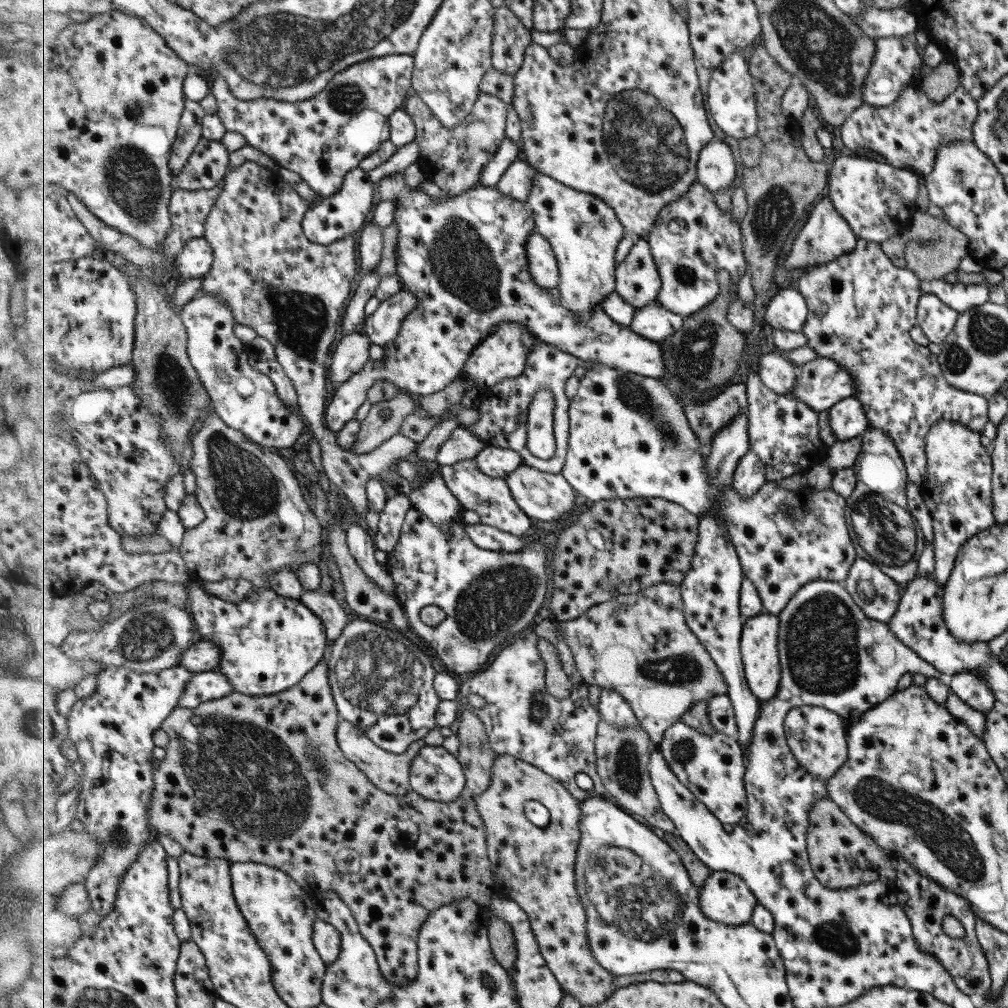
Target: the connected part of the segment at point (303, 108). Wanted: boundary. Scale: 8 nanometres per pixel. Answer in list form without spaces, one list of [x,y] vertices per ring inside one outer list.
[[[411,54],[372,58],[336,74],[321,94],[297,104],[275,98],[235,98],[220,72],[210,91],[216,96],[218,115],[227,130],[239,132],[247,144],[272,156],[281,167],[300,174],[319,196],[329,198],[339,192],[353,169],[390,140],[388,117],[404,108],[413,93],[415,69],[416,58]]]

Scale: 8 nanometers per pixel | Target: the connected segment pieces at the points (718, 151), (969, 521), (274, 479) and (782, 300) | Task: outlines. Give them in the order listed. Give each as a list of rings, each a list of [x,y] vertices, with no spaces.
[[[715,139],[701,151],[698,161],[698,180],[712,192],[729,190],[737,178],[737,162],[731,152],[732,145]]]
[[[942,419],[933,423],[925,435],[925,458],[926,473],[923,480],[918,485],[920,494],[924,499],[924,504],[931,515],[931,526],[933,531],[932,549],[934,567],[932,577],[936,582],[944,584],[948,580],[949,573],[954,565],[954,560],[961,545],[974,534],[985,530],[994,524],[992,515],[991,484],[990,474],[992,464],[989,452],[979,443],[981,434],[969,431],[965,424],[957,421],[951,422]]]
[[[215,410],[208,411],[201,422],[201,430],[192,439],[193,453],[188,464],[196,474],[197,500],[205,510],[207,518],[197,528],[187,531],[187,540],[179,548],[191,574],[209,582],[221,582],[225,578],[244,578],[252,583],[255,591],[271,587],[268,575],[272,572],[290,568],[298,574],[298,569],[308,562],[325,562],[327,556],[321,536],[321,522],[303,498],[301,486],[287,462],[279,453],[273,454],[271,449],[253,442],[239,430],[227,426]]]
[[[792,287],[779,290],[770,299],[766,309],[765,322],[773,330],[801,332],[806,320],[807,303],[799,290]]]

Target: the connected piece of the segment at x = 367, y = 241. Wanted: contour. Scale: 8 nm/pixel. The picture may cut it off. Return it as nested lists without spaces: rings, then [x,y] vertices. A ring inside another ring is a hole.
[[[369,224],[357,236],[360,251],[360,276],[379,266],[383,252],[383,228]]]

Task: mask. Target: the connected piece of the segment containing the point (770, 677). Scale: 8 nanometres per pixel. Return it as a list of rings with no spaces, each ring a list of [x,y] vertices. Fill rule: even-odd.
[[[763,612],[754,617],[744,619],[742,631],[742,659],[746,670],[748,685],[753,694],[761,701],[775,698],[780,692],[782,666],[780,661],[780,618],[777,614]]]

